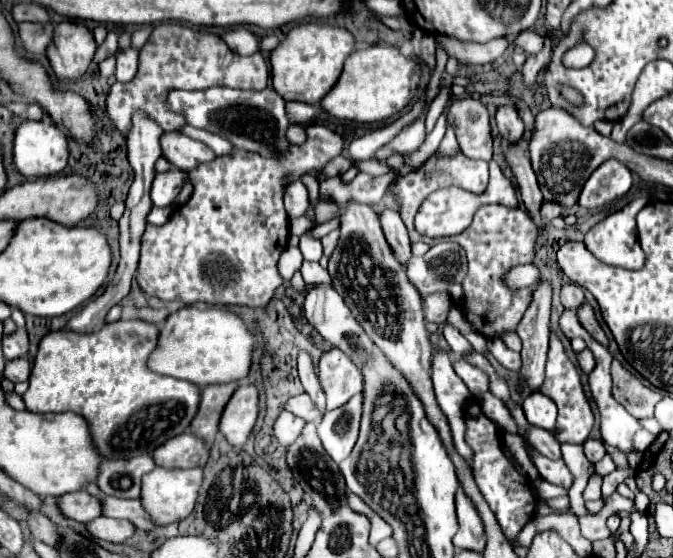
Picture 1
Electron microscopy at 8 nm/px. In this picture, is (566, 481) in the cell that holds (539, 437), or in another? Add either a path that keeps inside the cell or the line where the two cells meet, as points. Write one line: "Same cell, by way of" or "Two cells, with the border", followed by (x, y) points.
Two cells, with the border (532, 450), (538, 451), (540, 454), (543, 454), (544, 456), (547, 456), (551, 459), (562, 459)

